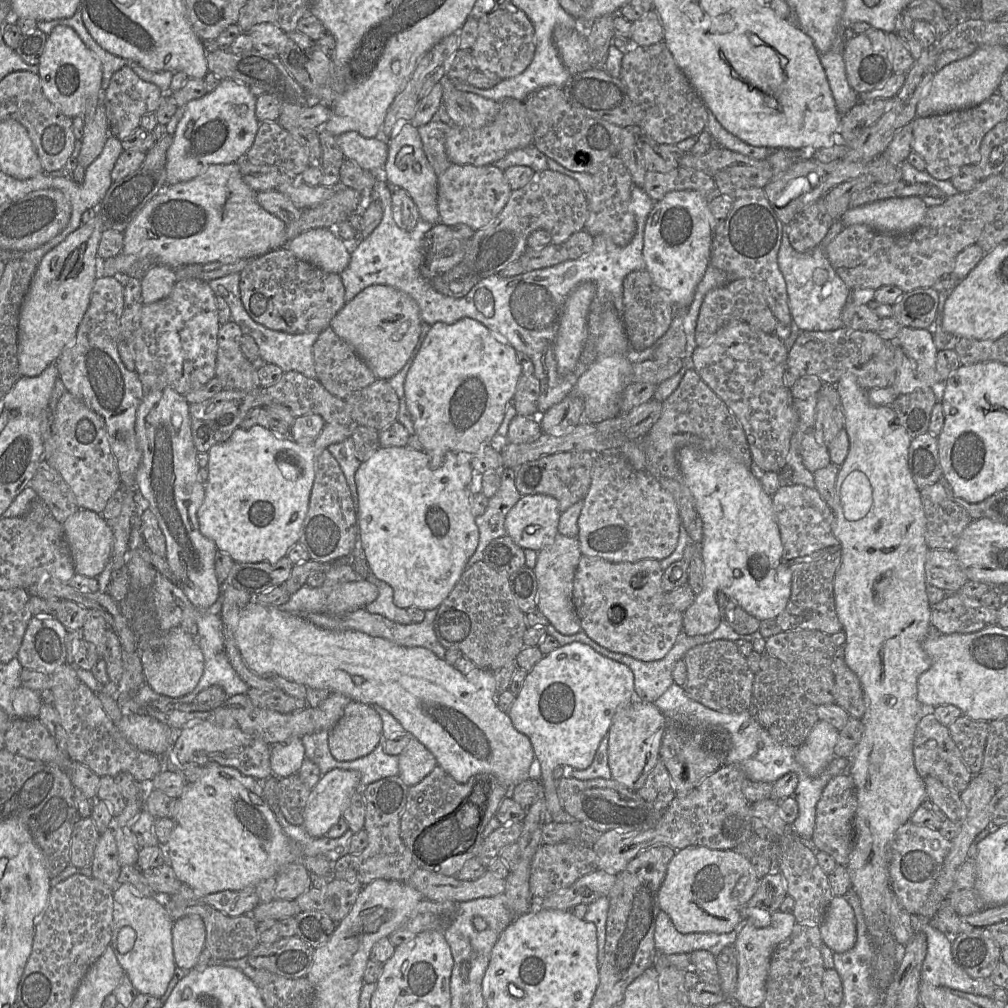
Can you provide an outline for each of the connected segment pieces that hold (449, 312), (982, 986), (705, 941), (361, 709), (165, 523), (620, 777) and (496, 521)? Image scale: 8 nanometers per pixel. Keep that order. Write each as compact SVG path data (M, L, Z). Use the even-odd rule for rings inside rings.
M377 179L369 193L370 201L376 200L381 204L383 216L378 227L352 247L349 265L340 274L345 288L346 303L368 286L387 285L414 299L419 307L421 320L431 326L436 322L454 324L465 317L475 319L490 331L505 337L517 352L523 352L531 359L534 364L533 375L540 383L537 401L539 414L562 401L578 378L595 361L593 347L584 346L572 372L561 375L557 370L554 344L566 299L579 284L590 281L596 288L607 293L607 298L622 316L623 280L630 272L645 269L644 229L655 201L642 188L635 185L632 187L630 211L634 214L637 230L631 242L624 247L617 246L609 236L599 234L594 237L591 252L579 259L566 260L554 266L526 271L512 277L494 274L480 280L464 297L456 299L437 292L430 280L421 274L421 266L424 263L423 238L433 225L419 219L412 231L399 228L392 213L392 192L392 187L385 179Z
M923 925L927 951L921 966L921 982L946 987L968 994L992 997L994 986L990 979L974 979L953 960L951 936Z
M660 911L656 918L654 933L657 954L672 955L707 950L717 956L723 948L733 945L740 932L742 923L729 933L680 933L670 916Z
M351 701L329 731L328 746L338 761L351 761L371 753L382 739L382 720L369 704Z
M172 388L148 390L138 407L135 433L138 447L142 453L136 473L136 487L146 506L154 513L166 541L165 559L176 576L177 585L188 600L197 608L208 608L220 596L220 584L215 574L215 543L206 538L199 530L198 510L204 501L205 484L200 480L200 466L197 449L191 432L189 403L184 395Z
M633 700L617 710L608 732L608 764L612 778L632 791L644 784L659 759L666 718L654 703Z
M502 469L499 489L494 496L489 498L486 511L475 517L475 523L479 530L479 541L475 552L468 560L467 567L471 567L478 561L483 561L484 550L489 543L507 534L505 529L506 515L521 498L515 485L515 470Z

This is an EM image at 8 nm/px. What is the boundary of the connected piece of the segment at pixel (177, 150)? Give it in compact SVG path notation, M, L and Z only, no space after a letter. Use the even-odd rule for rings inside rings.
M222 79L215 90L184 105L184 114L176 127L172 144L166 154L167 185L191 180L212 164L234 163L245 157L254 142L260 125L255 114L256 100L257 97L250 92L248 85Z

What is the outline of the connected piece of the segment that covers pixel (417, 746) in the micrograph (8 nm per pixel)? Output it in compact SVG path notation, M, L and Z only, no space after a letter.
M413 736L398 761L399 776L408 787L422 781L438 765L430 750Z

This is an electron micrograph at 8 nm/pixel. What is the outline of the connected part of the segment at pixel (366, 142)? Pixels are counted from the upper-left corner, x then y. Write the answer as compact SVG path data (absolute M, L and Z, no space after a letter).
M355 131L344 132L336 138L345 159L371 172L383 171L388 157L387 140L365 138Z

